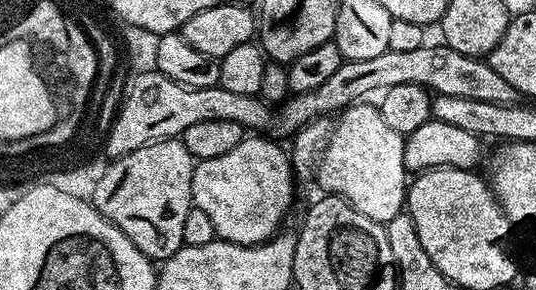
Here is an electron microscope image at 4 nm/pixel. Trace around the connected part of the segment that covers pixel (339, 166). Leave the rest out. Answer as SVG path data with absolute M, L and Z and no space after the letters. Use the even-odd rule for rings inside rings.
M372 101L354 103L339 112L328 138L328 145L320 156L320 162L316 164L314 179L315 182L320 182L321 192L341 196L351 207L358 209L358 213L386 225L406 207L410 173L404 164L405 136L394 133L394 129L390 129L390 125L386 125L382 118L379 106L375 102L368 102Z

